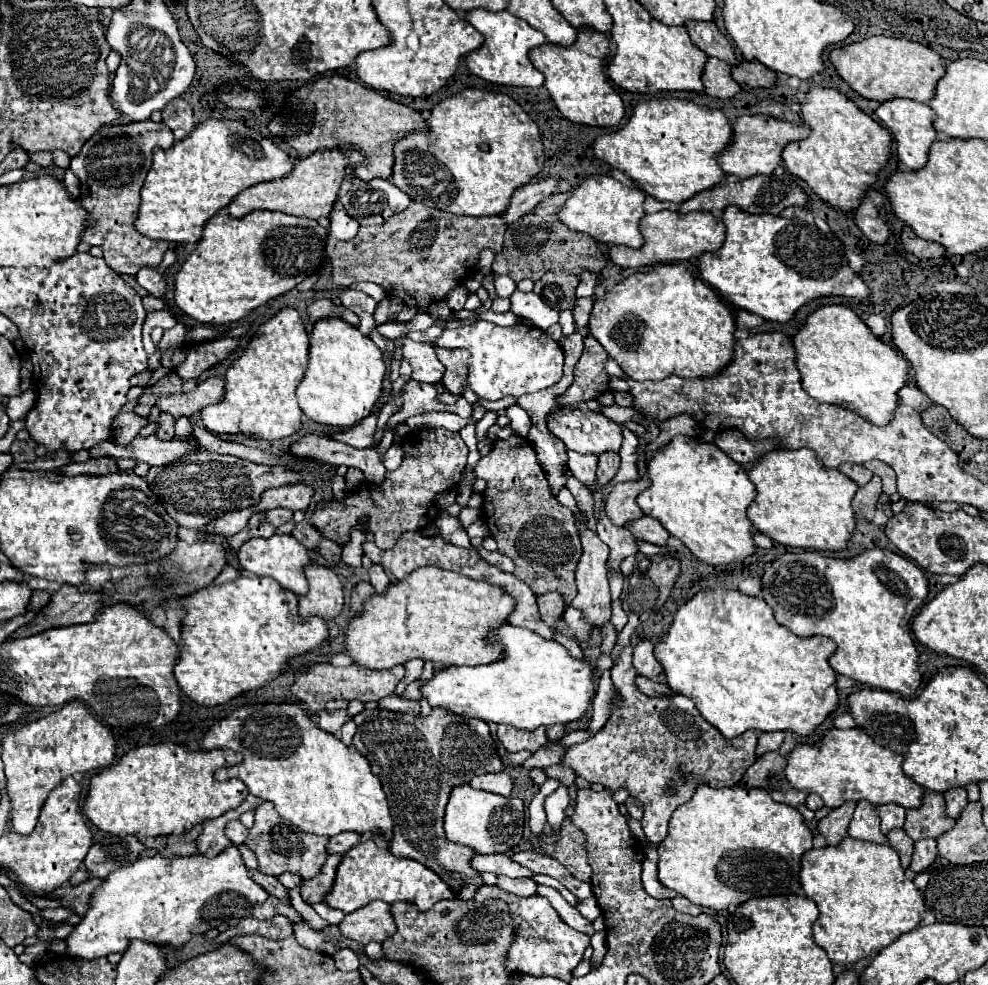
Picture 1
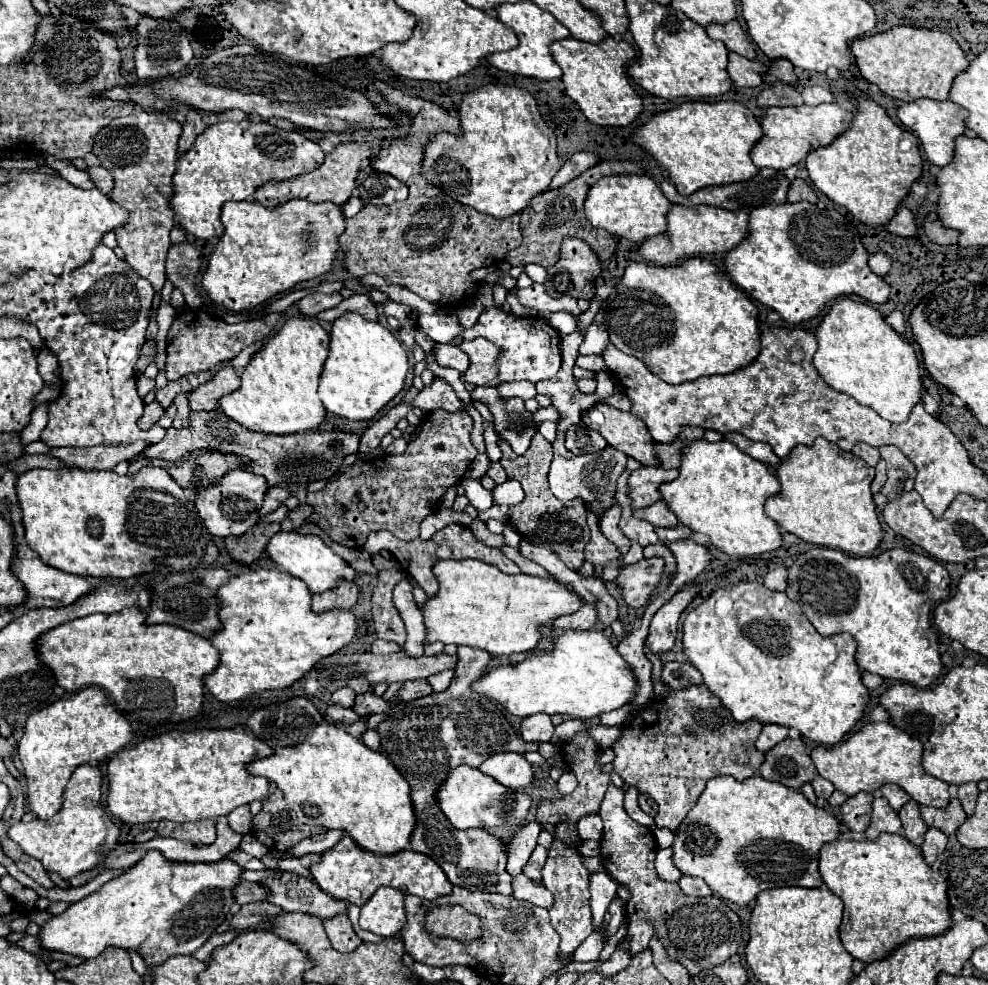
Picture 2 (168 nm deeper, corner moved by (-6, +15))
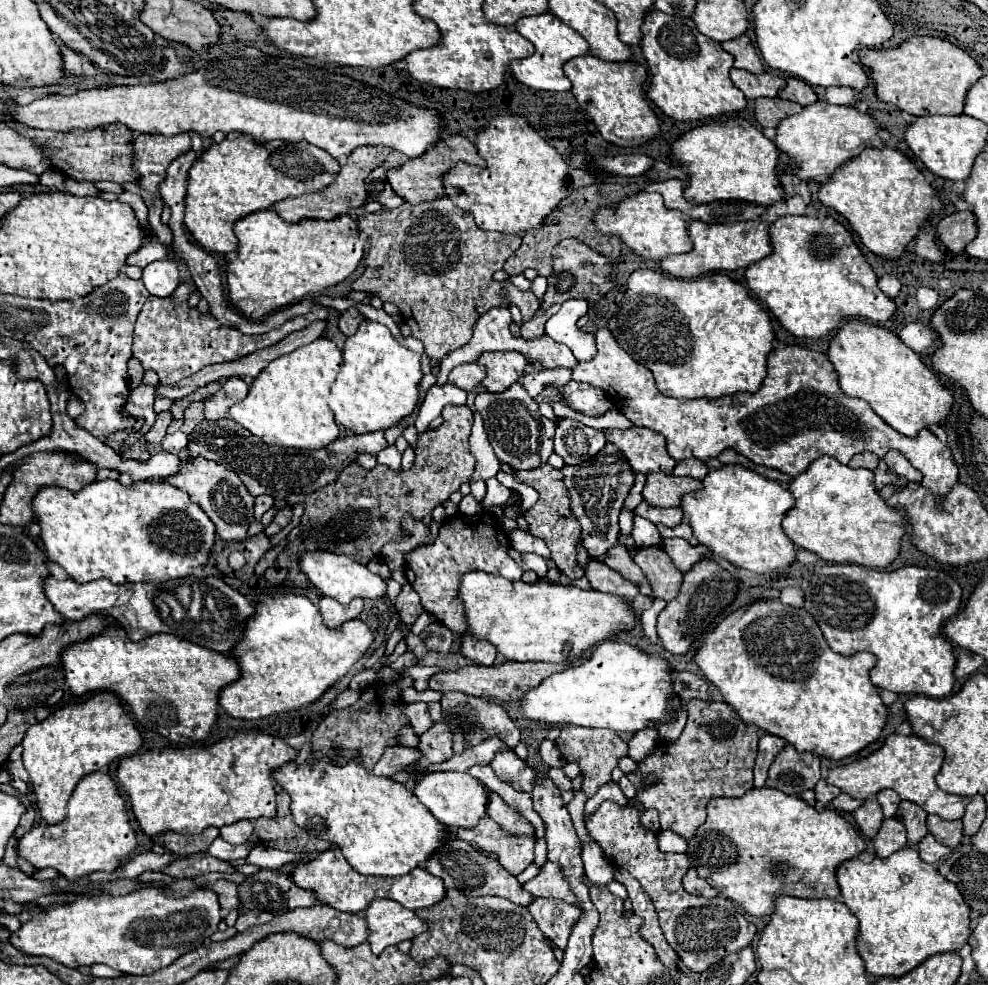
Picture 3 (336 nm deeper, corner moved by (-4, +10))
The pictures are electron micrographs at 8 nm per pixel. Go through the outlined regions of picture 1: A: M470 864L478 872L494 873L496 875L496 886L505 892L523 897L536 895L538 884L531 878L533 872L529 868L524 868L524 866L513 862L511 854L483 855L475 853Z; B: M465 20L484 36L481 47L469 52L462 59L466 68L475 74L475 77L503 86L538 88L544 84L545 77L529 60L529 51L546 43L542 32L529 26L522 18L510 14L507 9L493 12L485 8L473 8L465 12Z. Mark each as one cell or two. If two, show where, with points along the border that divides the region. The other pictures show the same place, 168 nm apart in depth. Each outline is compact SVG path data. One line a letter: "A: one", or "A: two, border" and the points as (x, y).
A: two, border (495, 874), (498, 872), (511, 877), (530, 877)
B: one

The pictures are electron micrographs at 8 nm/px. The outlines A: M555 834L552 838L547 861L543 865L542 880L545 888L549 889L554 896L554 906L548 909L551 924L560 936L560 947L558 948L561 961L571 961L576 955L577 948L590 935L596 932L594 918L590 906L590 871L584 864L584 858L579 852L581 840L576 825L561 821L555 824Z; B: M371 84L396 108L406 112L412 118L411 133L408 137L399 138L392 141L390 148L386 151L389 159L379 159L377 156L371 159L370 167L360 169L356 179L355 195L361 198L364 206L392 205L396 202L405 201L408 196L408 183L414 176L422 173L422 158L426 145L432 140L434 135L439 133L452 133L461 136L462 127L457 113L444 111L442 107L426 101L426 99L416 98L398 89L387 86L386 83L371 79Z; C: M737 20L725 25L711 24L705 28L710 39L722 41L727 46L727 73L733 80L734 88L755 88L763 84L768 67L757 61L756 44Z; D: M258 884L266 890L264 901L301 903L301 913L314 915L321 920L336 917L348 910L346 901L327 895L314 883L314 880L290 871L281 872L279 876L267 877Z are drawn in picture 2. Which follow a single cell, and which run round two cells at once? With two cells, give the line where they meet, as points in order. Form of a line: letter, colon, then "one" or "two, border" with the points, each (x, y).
A: one
B: two, border (370, 167), (381, 172), (387, 172), (407, 184)
C: two, border (729, 52), (733, 51), (749, 59), (756, 60)
D: one

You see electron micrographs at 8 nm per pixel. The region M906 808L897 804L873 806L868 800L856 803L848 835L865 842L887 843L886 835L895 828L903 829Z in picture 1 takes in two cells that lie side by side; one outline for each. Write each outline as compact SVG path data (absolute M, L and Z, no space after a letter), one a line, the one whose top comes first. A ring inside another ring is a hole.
M859 800L849 823L848 835L865 842L887 843L886 835L881 833L877 807L868 800Z
M882 804L877 806L877 812L880 818L881 833L887 835L890 830L895 828L903 829L906 819L906 808L897 804Z

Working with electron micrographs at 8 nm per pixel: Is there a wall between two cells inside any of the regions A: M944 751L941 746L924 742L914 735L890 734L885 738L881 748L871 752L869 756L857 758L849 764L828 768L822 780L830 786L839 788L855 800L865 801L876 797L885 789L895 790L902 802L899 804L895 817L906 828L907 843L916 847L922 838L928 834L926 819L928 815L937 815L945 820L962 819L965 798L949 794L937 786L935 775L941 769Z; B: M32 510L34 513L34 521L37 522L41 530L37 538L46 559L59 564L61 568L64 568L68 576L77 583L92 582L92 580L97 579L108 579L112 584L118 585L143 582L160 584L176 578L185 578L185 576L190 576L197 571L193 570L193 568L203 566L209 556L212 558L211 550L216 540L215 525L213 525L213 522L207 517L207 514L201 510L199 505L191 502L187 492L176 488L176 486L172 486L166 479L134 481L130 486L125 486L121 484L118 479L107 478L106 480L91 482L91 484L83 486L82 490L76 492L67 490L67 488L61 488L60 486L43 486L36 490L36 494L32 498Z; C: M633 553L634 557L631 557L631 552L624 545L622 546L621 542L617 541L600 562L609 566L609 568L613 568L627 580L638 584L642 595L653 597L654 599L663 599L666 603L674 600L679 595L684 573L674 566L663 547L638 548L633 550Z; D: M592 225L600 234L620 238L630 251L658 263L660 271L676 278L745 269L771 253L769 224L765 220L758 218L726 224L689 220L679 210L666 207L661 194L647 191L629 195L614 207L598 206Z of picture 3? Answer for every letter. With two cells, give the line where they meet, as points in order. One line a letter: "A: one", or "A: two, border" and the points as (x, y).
A: two, border (902, 800), (907, 799), (916, 803), (927, 815)
B: one
C: two, border (633, 557), (633, 563), (648, 582), (653, 596)
D: two, border (689, 220), (686, 234), (691, 243), (690, 248), (663, 257), (658, 262)

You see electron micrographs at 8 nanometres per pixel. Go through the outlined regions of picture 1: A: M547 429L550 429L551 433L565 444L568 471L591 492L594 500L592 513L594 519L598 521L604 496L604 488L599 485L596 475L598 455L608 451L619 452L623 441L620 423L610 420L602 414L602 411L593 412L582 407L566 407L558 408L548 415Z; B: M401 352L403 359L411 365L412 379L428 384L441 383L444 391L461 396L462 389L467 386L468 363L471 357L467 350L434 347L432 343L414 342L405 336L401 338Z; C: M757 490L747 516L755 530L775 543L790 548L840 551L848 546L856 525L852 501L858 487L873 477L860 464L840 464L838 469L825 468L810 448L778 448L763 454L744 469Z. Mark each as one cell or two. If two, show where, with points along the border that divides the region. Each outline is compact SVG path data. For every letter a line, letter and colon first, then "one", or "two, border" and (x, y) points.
A: two, border (566, 451), (570, 449), (579, 453), (588, 452), (597, 455)
B: two, border (434, 347), (434, 354), (444, 368), (440, 382)
C: two, border (837, 469), (846, 475), (857, 487)

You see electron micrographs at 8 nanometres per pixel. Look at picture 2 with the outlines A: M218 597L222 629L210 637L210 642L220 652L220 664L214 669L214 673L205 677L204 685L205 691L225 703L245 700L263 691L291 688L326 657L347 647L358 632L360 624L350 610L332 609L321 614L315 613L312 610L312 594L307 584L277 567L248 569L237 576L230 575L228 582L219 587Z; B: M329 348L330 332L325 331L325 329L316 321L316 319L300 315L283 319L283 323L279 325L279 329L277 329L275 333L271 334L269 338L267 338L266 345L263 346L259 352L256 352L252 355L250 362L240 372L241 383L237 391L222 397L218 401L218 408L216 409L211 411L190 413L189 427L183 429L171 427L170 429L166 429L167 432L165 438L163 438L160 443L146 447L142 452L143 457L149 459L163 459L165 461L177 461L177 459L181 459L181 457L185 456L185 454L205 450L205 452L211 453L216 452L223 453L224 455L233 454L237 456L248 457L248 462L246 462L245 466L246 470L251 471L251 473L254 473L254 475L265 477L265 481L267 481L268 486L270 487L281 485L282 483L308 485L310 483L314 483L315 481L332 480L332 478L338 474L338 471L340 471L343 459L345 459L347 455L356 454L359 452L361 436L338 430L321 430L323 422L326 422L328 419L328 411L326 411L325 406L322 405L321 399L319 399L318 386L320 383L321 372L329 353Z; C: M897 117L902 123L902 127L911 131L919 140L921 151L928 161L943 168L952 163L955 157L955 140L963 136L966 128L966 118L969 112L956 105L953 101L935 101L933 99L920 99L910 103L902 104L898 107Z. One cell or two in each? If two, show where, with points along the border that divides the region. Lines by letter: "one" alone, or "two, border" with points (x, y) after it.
A: one
B: two, border (218, 408), (227, 416), (253, 431), (290, 434), (303, 430), (320, 429)
C: one

